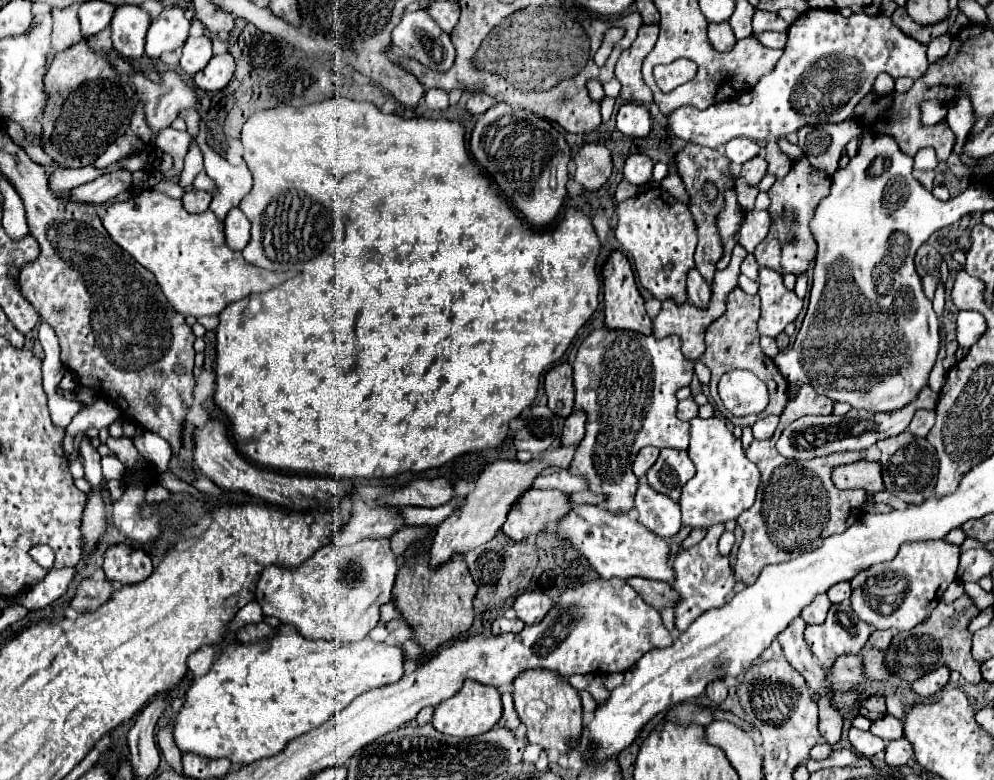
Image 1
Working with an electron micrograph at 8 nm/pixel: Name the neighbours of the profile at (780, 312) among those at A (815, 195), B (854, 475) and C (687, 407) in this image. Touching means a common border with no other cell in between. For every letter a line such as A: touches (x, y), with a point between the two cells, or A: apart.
A: touches (773, 269)
B: apart
C: apart

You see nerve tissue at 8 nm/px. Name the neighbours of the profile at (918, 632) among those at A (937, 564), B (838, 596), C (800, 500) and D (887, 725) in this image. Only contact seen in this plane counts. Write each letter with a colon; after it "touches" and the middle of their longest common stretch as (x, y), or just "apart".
A: touches (920, 622)
B: apart
C: apart
D: apart

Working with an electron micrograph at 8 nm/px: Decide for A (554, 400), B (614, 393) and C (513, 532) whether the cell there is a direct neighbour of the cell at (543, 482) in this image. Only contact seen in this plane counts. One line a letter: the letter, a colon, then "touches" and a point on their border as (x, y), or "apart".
A: apart
B: touches (580, 475)
C: touches (552, 489)

